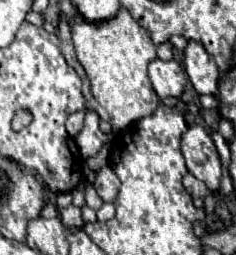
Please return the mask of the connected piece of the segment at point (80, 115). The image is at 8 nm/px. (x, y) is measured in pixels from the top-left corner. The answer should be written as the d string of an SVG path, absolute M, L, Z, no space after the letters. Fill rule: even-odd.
M78 110L78 112L74 112L74 114L68 116L68 120L66 120L66 130L68 130L70 136L76 136L76 134L80 132L82 122L84 122L84 116L86 116L86 110Z

